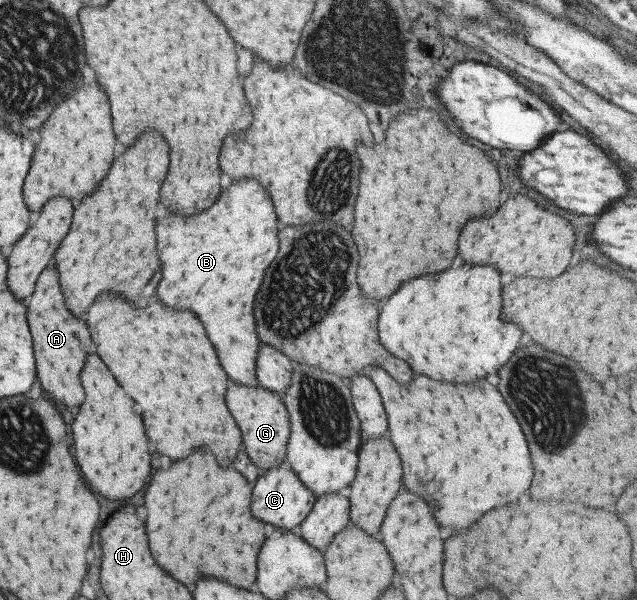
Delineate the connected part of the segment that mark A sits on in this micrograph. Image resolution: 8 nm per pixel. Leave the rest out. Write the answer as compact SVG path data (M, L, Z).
M45 268L35 282L35 292L29 298L27 306L27 324L33 338L33 354L35 356L36 376L43 390L65 408L77 408L73 404L83 402L83 388L79 386L79 370L83 368L83 360L89 352L89 334L85 324L79 318L73 318L63 304L63 296L57 286L57 272L53 268Z

